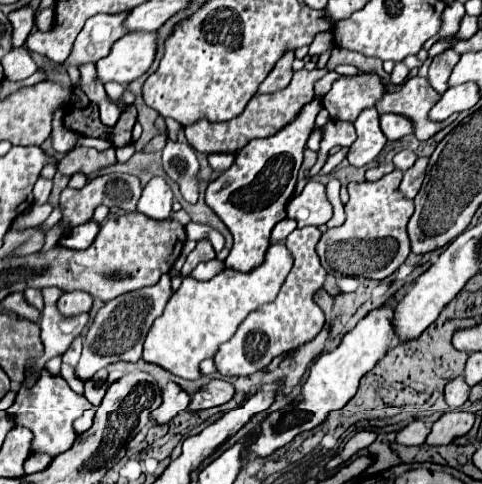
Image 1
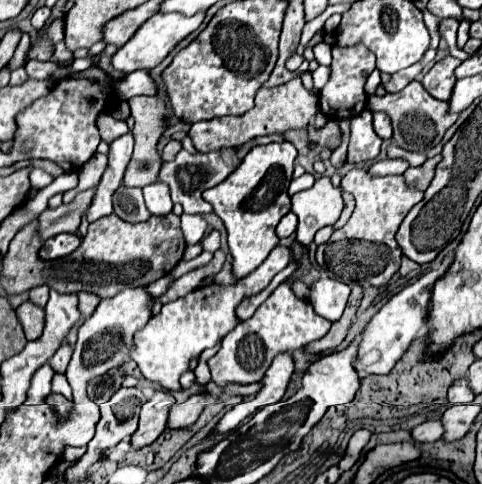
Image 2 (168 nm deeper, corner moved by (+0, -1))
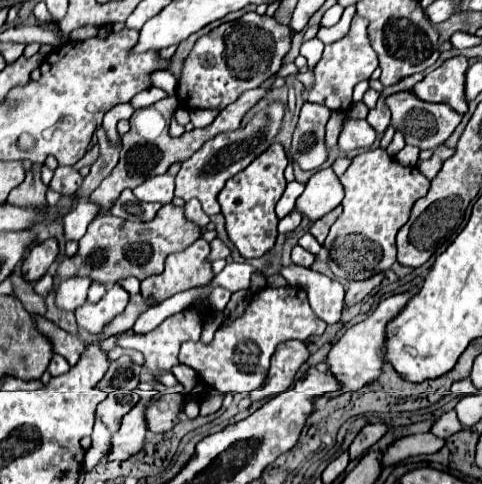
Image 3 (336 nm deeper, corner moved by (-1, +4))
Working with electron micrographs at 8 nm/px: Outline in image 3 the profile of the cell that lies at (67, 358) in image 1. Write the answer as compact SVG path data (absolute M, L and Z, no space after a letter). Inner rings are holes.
M54 355L52 361L50 361L50 365L48 365L48 371L52 373L52 377L62 375L62 373L66 373L68 369L70 369L70 365L68 365L60 355Z

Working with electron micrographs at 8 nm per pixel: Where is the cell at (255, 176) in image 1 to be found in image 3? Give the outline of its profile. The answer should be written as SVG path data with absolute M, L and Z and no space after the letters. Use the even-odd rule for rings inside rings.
M272 143L272 147L268 147L268 151L258 155L244 171L228 179L224 189L218 193L218 203L226 219L228 237L244 259L262 257L276 243L278 215L274 207L286 189L286 179L284 179L286 167L288 167L286 149L280 143Z

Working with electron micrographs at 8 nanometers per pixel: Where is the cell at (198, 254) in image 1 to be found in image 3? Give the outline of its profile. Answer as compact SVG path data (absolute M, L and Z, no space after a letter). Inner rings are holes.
M206 239L194 241L188 249L170 255L166 259L166 271L142 281L142 295L152 295L156 303L166 297L186 291L190 287L206 285L212 279L210 263L206 261L210 253L210 245Z

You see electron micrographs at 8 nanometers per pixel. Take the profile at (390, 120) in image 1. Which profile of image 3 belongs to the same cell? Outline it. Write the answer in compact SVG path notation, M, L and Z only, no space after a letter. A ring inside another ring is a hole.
M386 93L380 95L376 107L370 109L370 113L368 113L368 117L366 117L368 123L370 123L378 133L384 133L384 131L388 129L388 125L390 125L390 111L388 111L388 107L386 107L386 103L384 103L384 97L386 97Z

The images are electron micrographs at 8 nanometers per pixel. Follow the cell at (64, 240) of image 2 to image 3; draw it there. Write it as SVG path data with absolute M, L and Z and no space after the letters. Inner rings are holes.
M48 237L46 241L36 243L30 249L30 255L22 263L22 275L28 281L38 281L48 271L48 267L54 263L54 259L58 257L58 251L60 247L54 237Z

